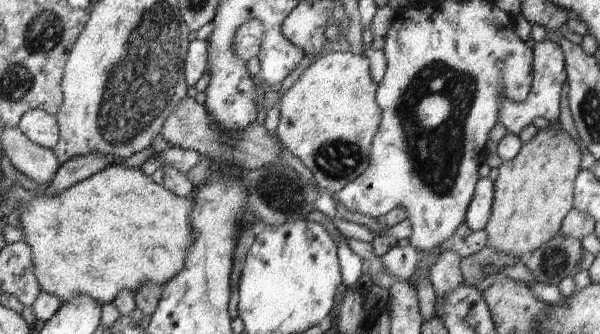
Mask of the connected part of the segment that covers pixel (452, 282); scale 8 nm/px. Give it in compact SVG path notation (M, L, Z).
M443 250L429 270L429 279L438 297L464 284L461 256L454 251Z

